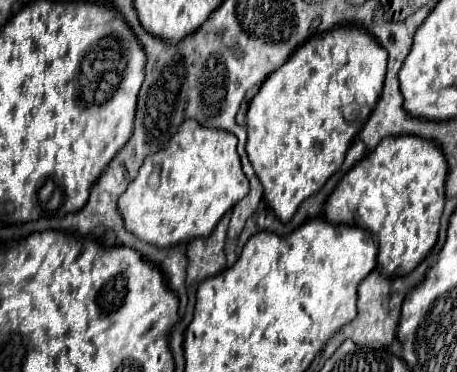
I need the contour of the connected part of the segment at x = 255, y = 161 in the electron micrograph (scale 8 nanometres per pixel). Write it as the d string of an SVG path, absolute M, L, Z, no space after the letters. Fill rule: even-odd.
M337 25L321 37L305 41L285 65L267 77L259 93L251 99L247 111L247 155L265 189L267 205L283 223L343 165L349 145L363 129L381 95L385 69L387 53L367 29L361 29L361 25Z

